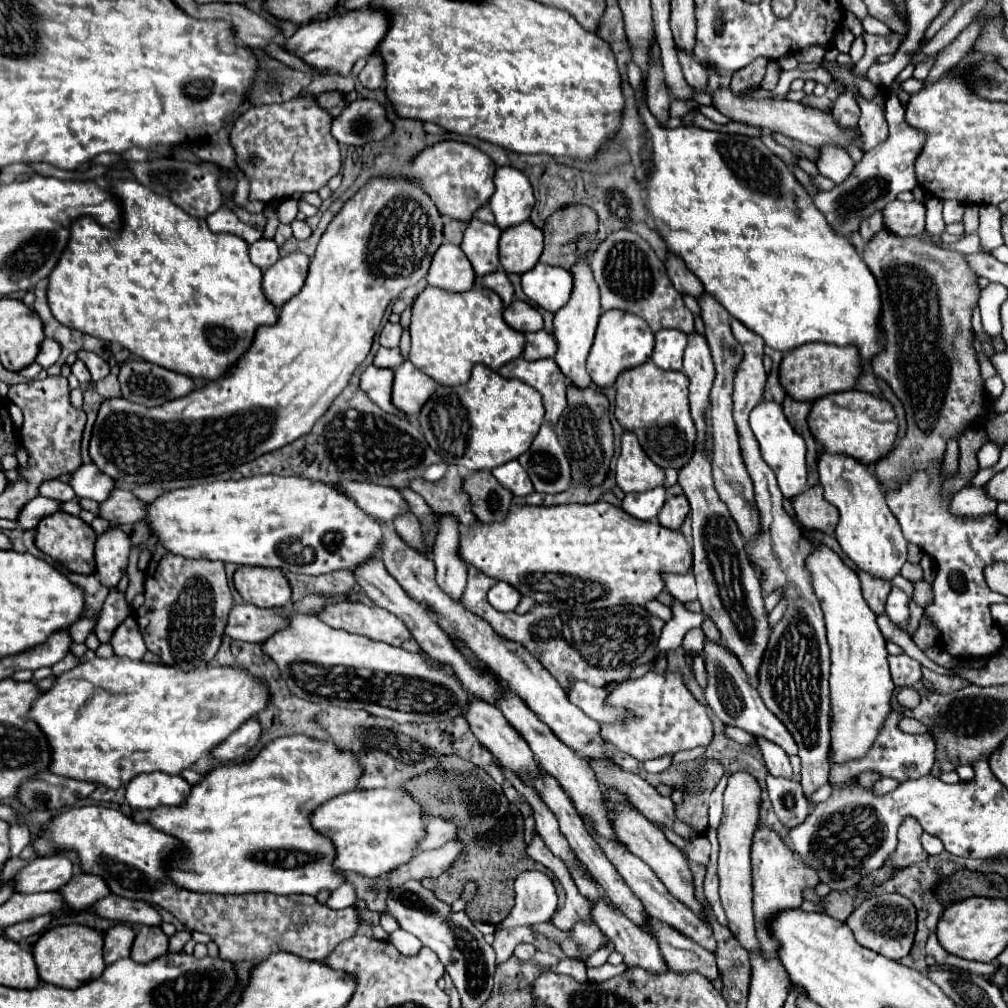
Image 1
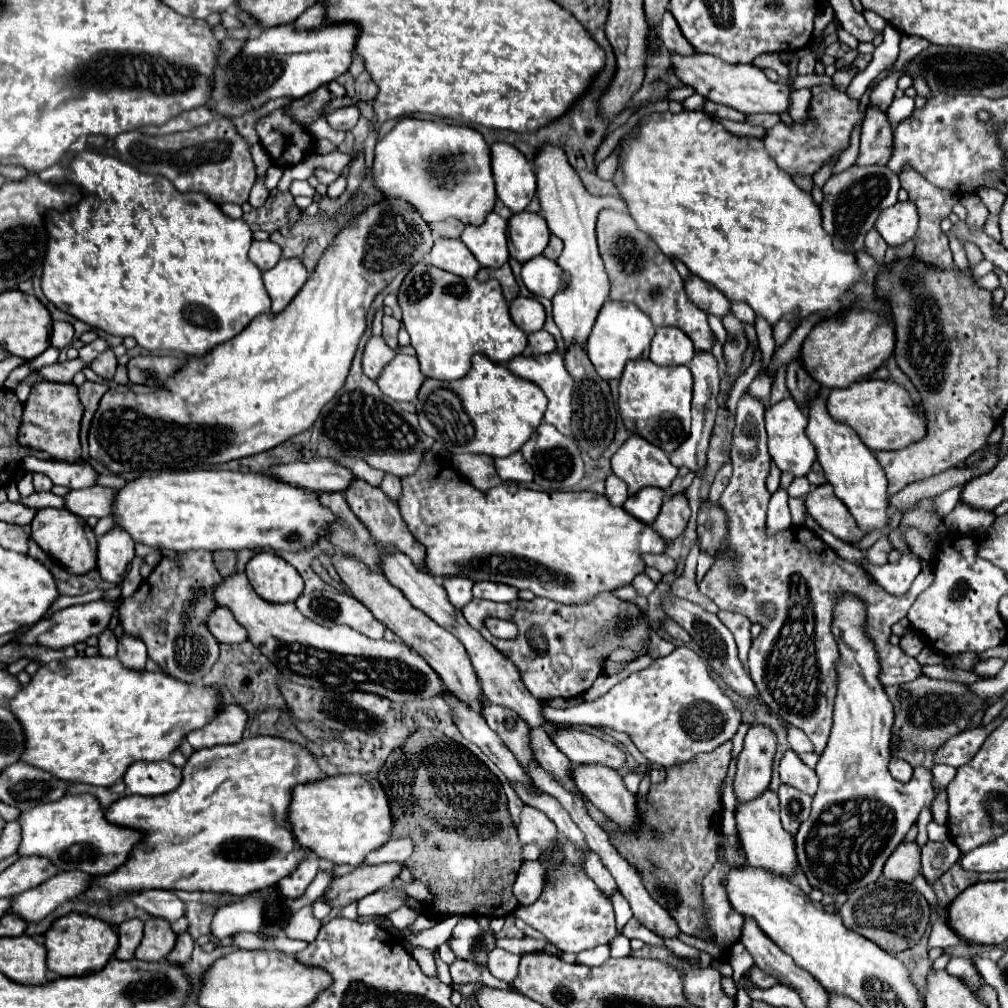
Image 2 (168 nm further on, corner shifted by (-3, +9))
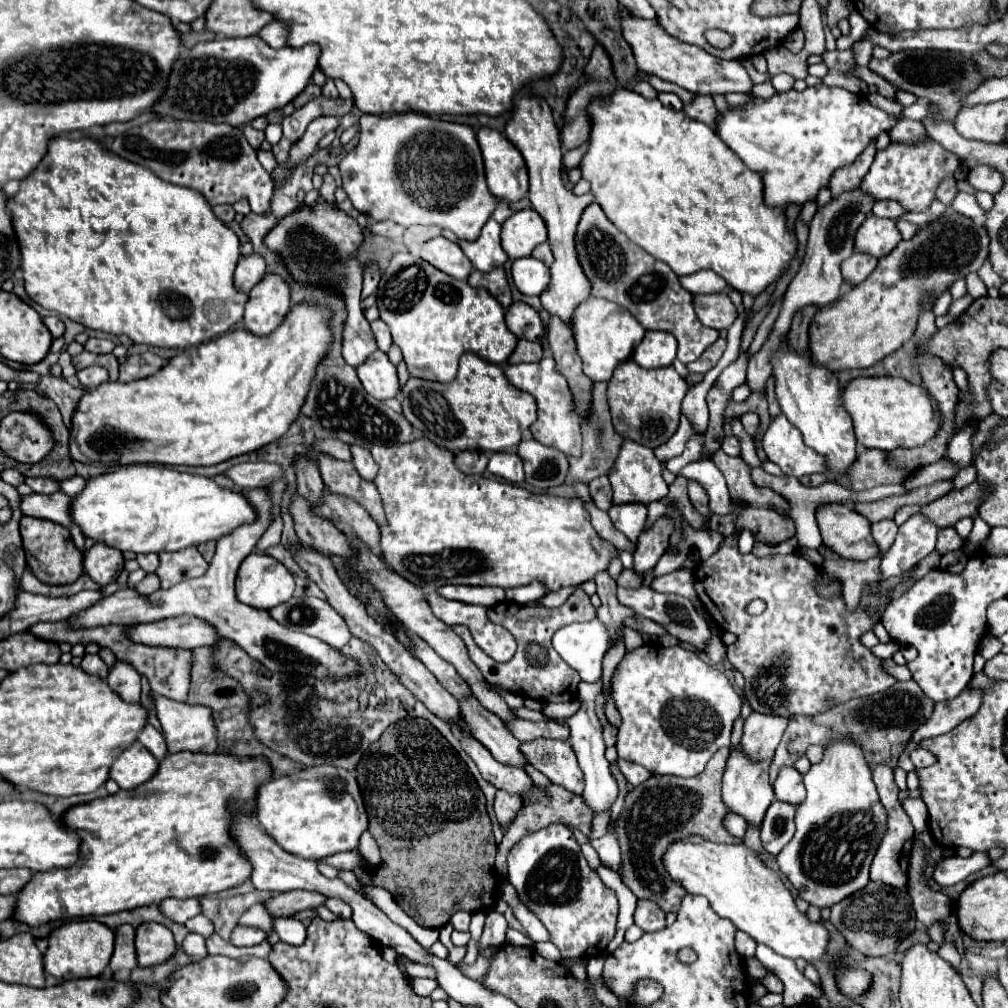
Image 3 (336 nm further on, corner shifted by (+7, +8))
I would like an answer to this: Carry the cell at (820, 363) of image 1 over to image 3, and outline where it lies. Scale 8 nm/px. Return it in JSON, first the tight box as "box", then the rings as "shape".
{"box":[809,211,989,373],"shape":[[[947,211],[943,219],[937,219],[929,223],[923,231],[919,231],[913,239],[901,241],[895,251],[891,251],[887,257],[879,259],[877,269],[859,285],[845,291],[837,301],[833,301],[827,307],[819,307],[819,311],[813,317],[813,323],[809,327],[809,353],[811,359],[815,359],[815,365],[823,365],[833,373],[839,373],[843,369],[867,369],[879,363],[889,353],[897,351],[907,343],[917,327],[917,315],[919,315],[919,301],[925,291],[933,291],[939,295],[943,289],[947,289],[953,281],[965,277],[969,271],[977,271],[989,253],[989,237],[985,227],[975,225],[971,219],[957,215],[953,211]]]}

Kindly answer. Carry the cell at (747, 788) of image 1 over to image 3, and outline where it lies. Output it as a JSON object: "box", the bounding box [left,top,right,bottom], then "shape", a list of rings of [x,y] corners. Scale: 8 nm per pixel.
{"box":[741,713,787,761],"shape":[[[751,713],[743,725],[741,749],[751,761],[767,761],[775,755],[775,749],[787,727],[787,717]]]}

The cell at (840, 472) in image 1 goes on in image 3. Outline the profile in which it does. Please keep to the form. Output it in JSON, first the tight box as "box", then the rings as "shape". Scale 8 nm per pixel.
{"box":[771,341,857,477],"shape":[[[785,341],[779,345],[771,363],[775,365],[775,393],[783,415],[801,431],[805,445],[825,457],[827,471],[833,477],[839,477],[839,473],[847,473],[857,457],[857,441],[853,435],[851,417],[839,403],[841,387],[837,375],[815,365],[809,357],[799,357],[787,347]]]}

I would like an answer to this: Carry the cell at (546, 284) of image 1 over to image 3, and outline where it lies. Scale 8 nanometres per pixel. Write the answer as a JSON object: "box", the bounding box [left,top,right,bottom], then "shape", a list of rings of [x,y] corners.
{"box":[511,257,549,295],"shape":[[[535,257],[515,259],[511,275],[523,295],[541,295],[549,285],[549,267]]]}

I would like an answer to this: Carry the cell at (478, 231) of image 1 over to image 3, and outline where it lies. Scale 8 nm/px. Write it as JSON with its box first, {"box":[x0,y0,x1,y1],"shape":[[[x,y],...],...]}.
{"box":[443,219,507,273],"shape":[[[489,219],[481,229],[479,239],[475,239],[475,241],[463,241],[447,229],[443,231],[443,237],[455,241],[463,249],[463,253],[469,257],[473,269],[487,273],[495,267],[501,267],[507,261],[507,253],[501,249],[499,233],[501,233],[501,225],[493,219]]]}

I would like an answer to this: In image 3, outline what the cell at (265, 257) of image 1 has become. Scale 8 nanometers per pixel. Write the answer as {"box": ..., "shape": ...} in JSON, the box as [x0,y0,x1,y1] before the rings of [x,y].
{"box":[235,253,265,293],"shape":[[[257,253],[243,255],[235,269],[235,287],[243,293],[249,293],[253,285],[265,275],[265,261]]]}

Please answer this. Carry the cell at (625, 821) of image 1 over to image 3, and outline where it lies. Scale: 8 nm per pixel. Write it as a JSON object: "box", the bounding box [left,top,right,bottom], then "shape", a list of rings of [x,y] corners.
{"box":[521,739,583,795],"shape":[[[535,739],[531,743],[523,743],[521,751],[537,771],[551,779],[551,783],[571,789],[575,795],[583,795],[583,771],[579,769],[575,751],[569,743]]]}

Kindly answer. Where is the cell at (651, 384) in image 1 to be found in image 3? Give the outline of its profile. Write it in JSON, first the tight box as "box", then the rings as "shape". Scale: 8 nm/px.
{"box":[607,359,689,449],"shape":[[[633,359],[619,363],[609,381],[609,387],[607,387],[609,411],[613,417],[615,431],[623,439],[637,441],[651,449],[667,443],[669,437],[679,427],[681,401],[683,401],[687,389],[689,389],[687,381],[673,367],[643,369]]]}

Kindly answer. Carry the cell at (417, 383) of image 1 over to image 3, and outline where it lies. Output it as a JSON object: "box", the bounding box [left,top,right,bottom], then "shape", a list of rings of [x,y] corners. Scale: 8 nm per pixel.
{"box":[357,351,399,399],"shape":[[[375,351],[363,365],[357,367],[357,375],[369,395],[375,399],[393,399],[399,395],[399,379],[397,367],[389,361],[387,353]]]}

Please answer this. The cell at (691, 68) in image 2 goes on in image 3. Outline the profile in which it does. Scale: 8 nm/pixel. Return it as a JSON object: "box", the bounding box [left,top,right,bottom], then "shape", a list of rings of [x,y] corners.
{"box":[623,15,753,95],"shape":[[[623,15],[623,35],[633,47],[635,61],[641,71],[651,73],[663,81],[675,83],[691,93],[697,95],[729,95],[729,93],[751,93],[753,81],[747,73],[747,69],[739,61],[729,61],[729,59],[719,59],[709,55],[707,51],[699,49],[697,45],[683,43],[675,37],[669,37],[659,23],[645,21],[645,19],[635,19],[631,15]]]}

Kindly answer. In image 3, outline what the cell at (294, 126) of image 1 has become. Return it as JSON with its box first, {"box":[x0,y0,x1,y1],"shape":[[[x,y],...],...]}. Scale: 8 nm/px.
{"box":[321,173,335,201],"shape":[[[327,173],[327,175],[323,175],[323,185],[321,185],[321,197],[323,199],[327,199],[327,201],[335,201],[333,199],[333,191],[335,191],[335,179]]]}

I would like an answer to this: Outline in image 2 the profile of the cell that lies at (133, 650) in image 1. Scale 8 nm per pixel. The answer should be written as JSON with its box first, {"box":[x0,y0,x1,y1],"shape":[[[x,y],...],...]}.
{"box":[117,634,147,672],"shape":[[[123,634],[121,640],[119,640],[117,660],[121,660],[125,668],[143,672],[145,670],[145,662],[147,662],[145,644],[141,644],[141,640],[137,640],[137,638],[131,638],[131,636]]]}

